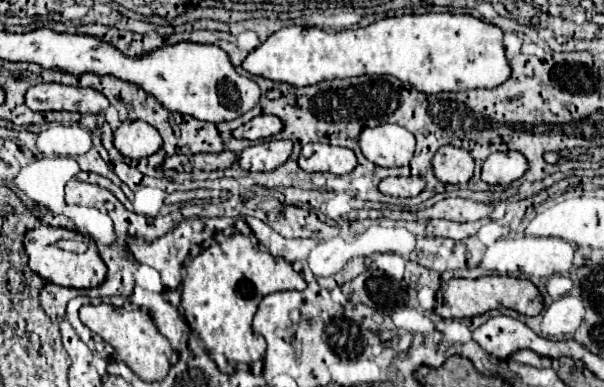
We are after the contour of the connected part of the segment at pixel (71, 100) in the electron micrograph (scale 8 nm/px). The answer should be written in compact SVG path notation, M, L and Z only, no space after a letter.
M48 82L48 84L36 84L28 88L26 106L36 112L68 110L80 114L98 114L108 108L108 100L106 96L102 96L92 88Z

